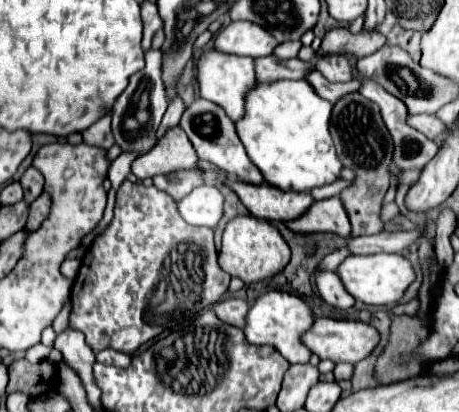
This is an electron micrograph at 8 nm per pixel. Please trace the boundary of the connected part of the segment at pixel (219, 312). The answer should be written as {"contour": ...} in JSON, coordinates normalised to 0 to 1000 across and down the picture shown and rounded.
{"contour":[[[503,721],[503,726],[486,726],[486,731],[468,735],[464,755],[486,784],[503,784],[512,794],[529,794],[538,755],[542,755],[542,735],[534,726],[508,726]]]}

